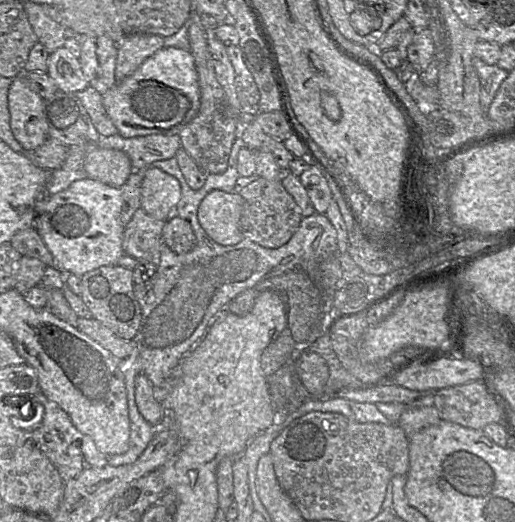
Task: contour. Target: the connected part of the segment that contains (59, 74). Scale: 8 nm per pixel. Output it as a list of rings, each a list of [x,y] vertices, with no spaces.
[[[64,46],[49,55],[47,64],[47,74],[55,81],[58,90],[75,93],[89,86],[82,72],[79,58],[72,56]]]

